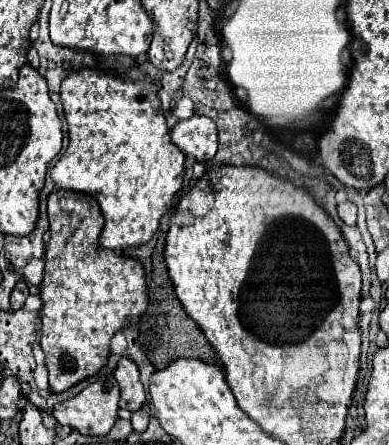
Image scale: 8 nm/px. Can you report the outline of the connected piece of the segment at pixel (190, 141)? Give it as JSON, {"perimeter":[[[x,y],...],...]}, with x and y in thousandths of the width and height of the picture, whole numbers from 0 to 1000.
{"perimeter":[[[496,258],[440,290],[445,321],[512,366],[532,366],[558,344],[558,285],[537,263]]]}

